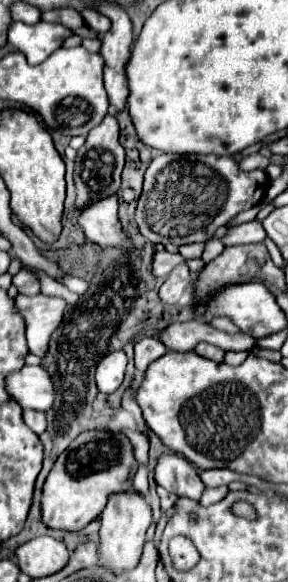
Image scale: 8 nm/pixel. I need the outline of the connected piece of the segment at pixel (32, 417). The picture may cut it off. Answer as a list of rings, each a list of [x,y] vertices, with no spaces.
[[[24,410],[24,422],[30,426],[32,432],[42,434],[46,426],[46,416],[44,412],[38,412],[38,410]]]

